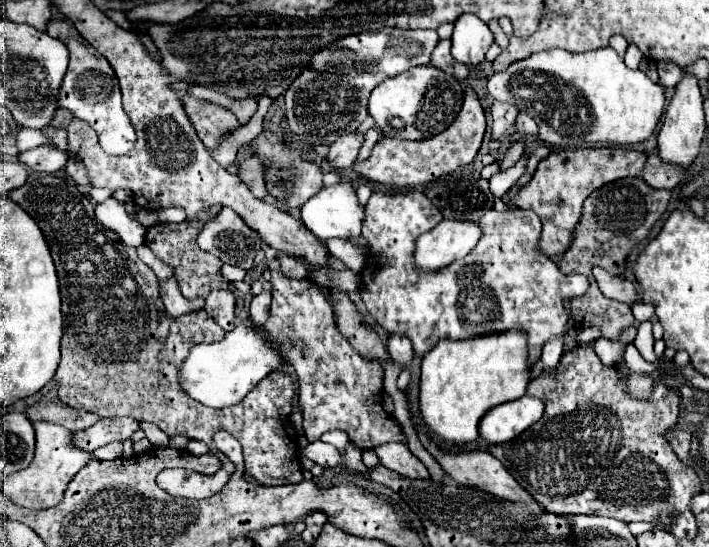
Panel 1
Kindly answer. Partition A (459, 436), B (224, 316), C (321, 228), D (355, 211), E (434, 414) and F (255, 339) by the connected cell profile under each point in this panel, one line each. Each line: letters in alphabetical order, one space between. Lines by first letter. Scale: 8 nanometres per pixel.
A E
B
C D
F

